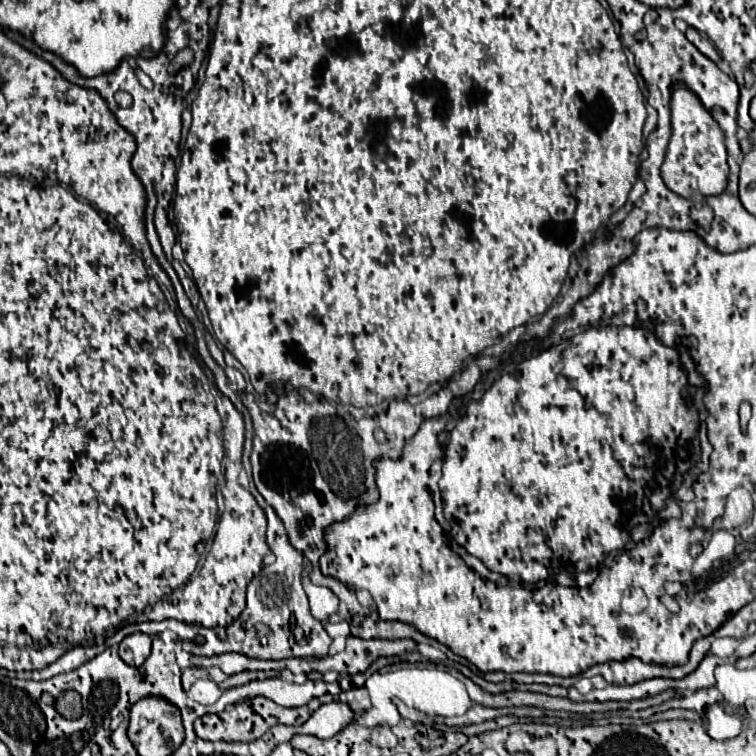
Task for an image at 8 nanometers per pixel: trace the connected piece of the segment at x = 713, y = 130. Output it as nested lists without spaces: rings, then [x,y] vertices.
[[[684,83],[672,85],[670,109],[672,109],[672,139],[660,169],[664,183],[682,197],[690,197],[694,191],[700,191],[702,195],[722,193],[728,181],[728,163],[726,163],[724,133],[720,131],[718,123],[702,107],[696,93],[690,91]]]

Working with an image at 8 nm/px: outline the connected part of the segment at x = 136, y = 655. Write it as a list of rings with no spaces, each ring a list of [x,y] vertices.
[[[134,633],[122,639],[120,643],[120,659],[132,667],[140,667],[150,655],[152,639],[144,633]]]

